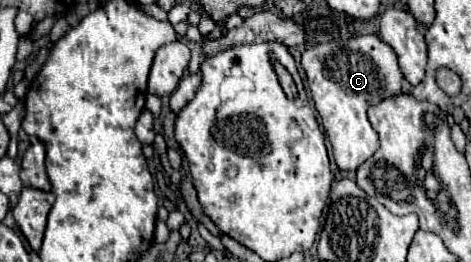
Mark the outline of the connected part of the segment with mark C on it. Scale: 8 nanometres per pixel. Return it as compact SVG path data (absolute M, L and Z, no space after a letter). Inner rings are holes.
M359 35L345 43L319 43L303 51L301 65L307 73L307 83L315 101L315 109L319 111L323 129L331 141L333 157L341 171L357 171L361 163L365 163L377 151L377 133L367 119L367 109L371 105L381 103L387 97L397 97L405 93L405 77L397 65L397 55L391 45L383 43L377 35Z

